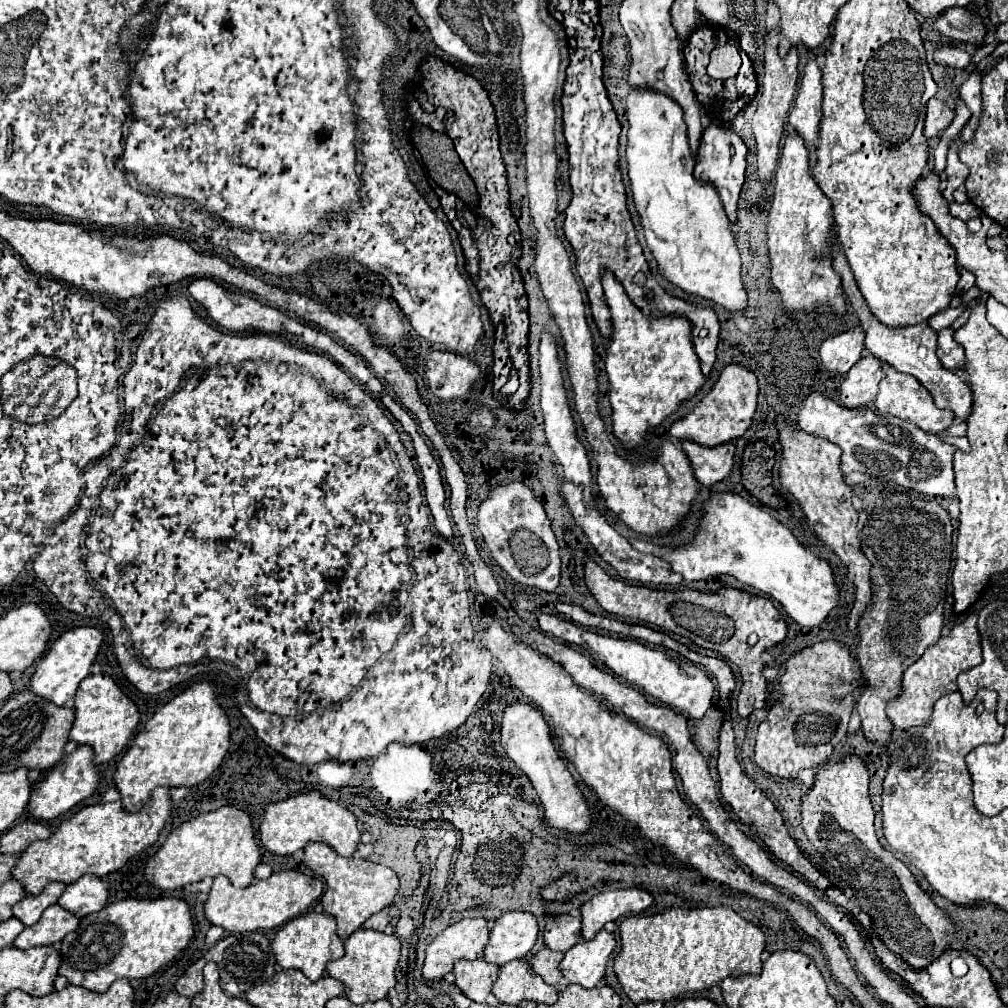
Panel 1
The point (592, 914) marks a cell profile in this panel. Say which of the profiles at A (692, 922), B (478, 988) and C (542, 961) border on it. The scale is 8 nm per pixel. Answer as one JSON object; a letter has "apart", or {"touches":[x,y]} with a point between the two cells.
{"A":{"touches":[629,915]},"B":"apart","C":"apart"}

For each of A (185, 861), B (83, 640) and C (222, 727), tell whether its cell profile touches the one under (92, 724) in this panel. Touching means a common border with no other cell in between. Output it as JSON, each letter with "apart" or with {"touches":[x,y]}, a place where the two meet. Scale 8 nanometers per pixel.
{"A":"apart","B":{"touches":[76,689]},"C":{"touches":[130,741]}}

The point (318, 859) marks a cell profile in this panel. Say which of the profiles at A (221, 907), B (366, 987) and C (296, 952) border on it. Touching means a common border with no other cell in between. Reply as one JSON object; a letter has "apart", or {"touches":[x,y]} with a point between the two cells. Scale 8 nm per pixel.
{"A":{"touches":[323,885]},"B":{"touches":[352,932]},"C":{"touches":[335,924]}}

